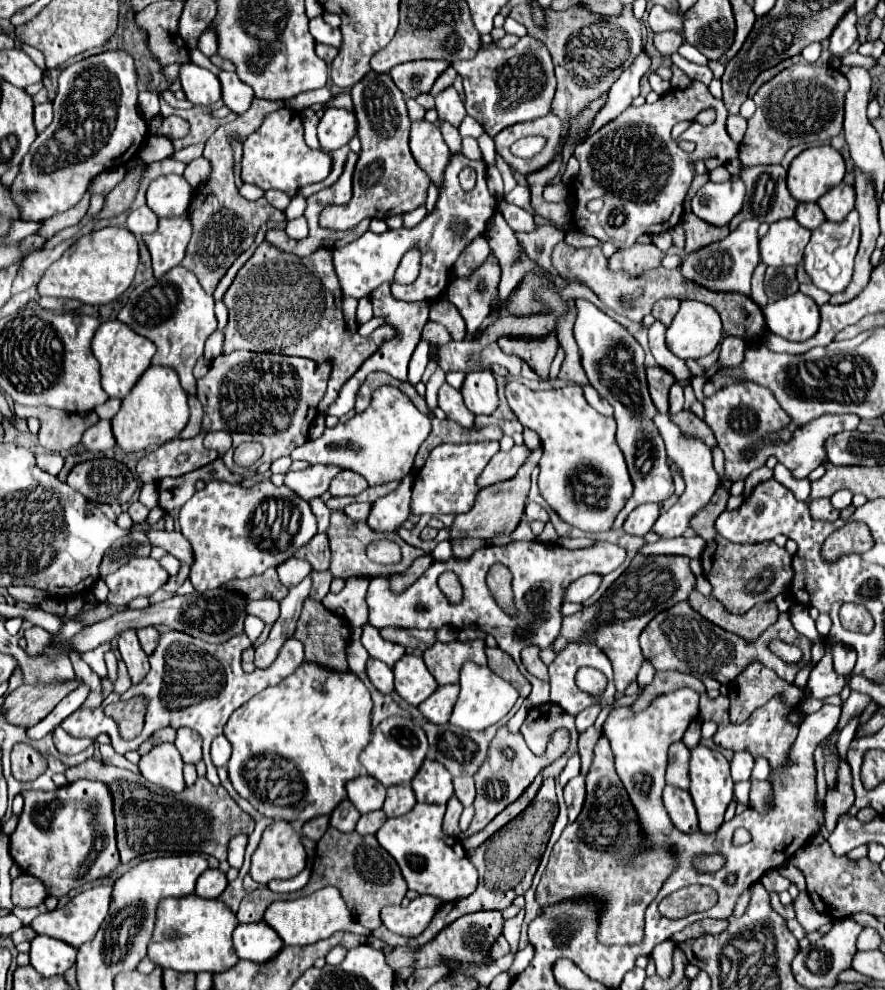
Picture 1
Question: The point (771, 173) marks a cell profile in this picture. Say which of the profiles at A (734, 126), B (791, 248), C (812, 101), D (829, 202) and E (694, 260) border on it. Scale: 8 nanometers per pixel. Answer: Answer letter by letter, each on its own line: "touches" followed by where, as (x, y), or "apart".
A: apart
B: touches (781, 219)
C: touches (761, 164)
D: apart
E: touches (749, 218)

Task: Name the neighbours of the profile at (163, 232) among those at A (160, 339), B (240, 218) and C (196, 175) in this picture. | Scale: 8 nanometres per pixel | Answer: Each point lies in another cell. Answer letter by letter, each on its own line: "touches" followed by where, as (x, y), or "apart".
A: touches (166, 272)
B: touches (190, 238)
C: apart

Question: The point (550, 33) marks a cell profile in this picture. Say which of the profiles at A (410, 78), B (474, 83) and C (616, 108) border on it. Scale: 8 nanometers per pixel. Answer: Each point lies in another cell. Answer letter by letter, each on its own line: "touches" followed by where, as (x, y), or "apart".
A: apart
B: touches (552, 64)
C: touches (624, 69)

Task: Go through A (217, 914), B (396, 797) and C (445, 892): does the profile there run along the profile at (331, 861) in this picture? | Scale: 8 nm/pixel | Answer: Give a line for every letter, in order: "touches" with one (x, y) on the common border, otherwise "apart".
A: apart
B: apart
C: touches (392, 858)

